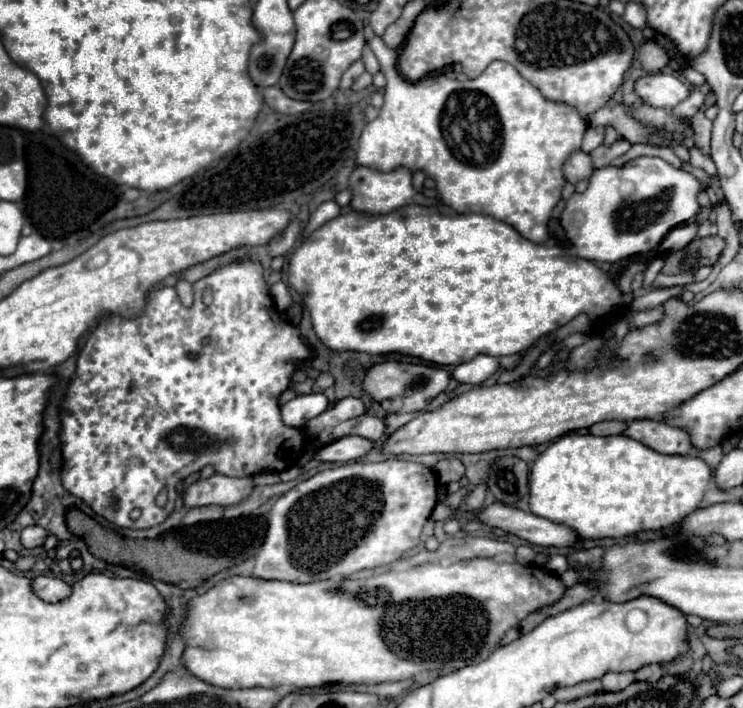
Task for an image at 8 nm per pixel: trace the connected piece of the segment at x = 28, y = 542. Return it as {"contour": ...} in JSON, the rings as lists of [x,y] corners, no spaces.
{"contour":[[[28,526],[22,530],[22,546],[24,548],[38,548],[44,544],[48,532],[42,526]]]}

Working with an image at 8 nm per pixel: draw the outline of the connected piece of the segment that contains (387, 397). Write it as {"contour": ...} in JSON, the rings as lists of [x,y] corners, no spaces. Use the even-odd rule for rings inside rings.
{"contour":[[[384,362],[372,366],[366,374],[364,388],[366,392],[382,404],[386,412],[414,412],[424,410],[430,400],[442,394],[450,384],[450,374],[440,366],[426,366],[426,364],[408,364],[408,362]]]}

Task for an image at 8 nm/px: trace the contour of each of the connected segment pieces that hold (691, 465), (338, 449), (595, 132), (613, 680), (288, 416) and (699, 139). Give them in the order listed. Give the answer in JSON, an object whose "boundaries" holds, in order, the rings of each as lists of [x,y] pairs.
{"boundaries":[[[[576,432],[574,434],[564,434],[558,440],[554,440],[532,464],[532,470],[530,470],[530,510],[536,516],[548,518],[548,520],[558,522],[558,524],[572,526],[586,540],[594,540],[594,538],[626,538],[626,536],[638,534],[638,532],[668,528],[668,526],[680,522],[690,512],[694,512],[698,508],[698,504],[702,502],[702,498],[704,498],[704,492],[706,492],[708,482],[710,482],[710,472],[712,472],[710,466],[702,458],[696,458],[696,456],[666,456],[666,454],[654,452],[652,448],[648,448],[642,442],[638,442],[634,438],[628,438],[624,434],[606,436],[606,438],[600,438],[600,436],[594,436],[594,434],[576,434]]],[[[348,436],[318,450],[316,458],[324,462],[352,462],[366,456],[372,448],[374,448],[372,440],[366,440],[360,436]]],[[[596,126],[596,128],[588,128],[586,134],[584,134],[584,142],[582,142],[582,150],[584,152],[592,152],[594,148],[598,148],[604,140],[604,134],[606,134],[606,128],[604,126]]],[[[606,674],[602,678],[602,686],[606,692],[620,692],[634,682],[636,682],[634,674]]],[[[322,392],[316,394],[300,394],[294,400],[286,402],[282,406],[282,420],[288,426],[300,428],[304,426],[310,418],[320,416],[324,410],[328,410],[330,402]]],[[[696,112],[694,120],[694,132],[696,132],[696,146],[702,152],[710,150],[710,132],[712,132],[712,120],[704,116],[704,112]]]]}

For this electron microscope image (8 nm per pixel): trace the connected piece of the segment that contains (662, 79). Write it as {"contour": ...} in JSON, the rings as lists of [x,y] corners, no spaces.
{"contour":[[[658,72],[640,78],[636,82],[636,92],[646,104],[654,108],[672,110],[690,96],[690,86],[672,74]]]}

